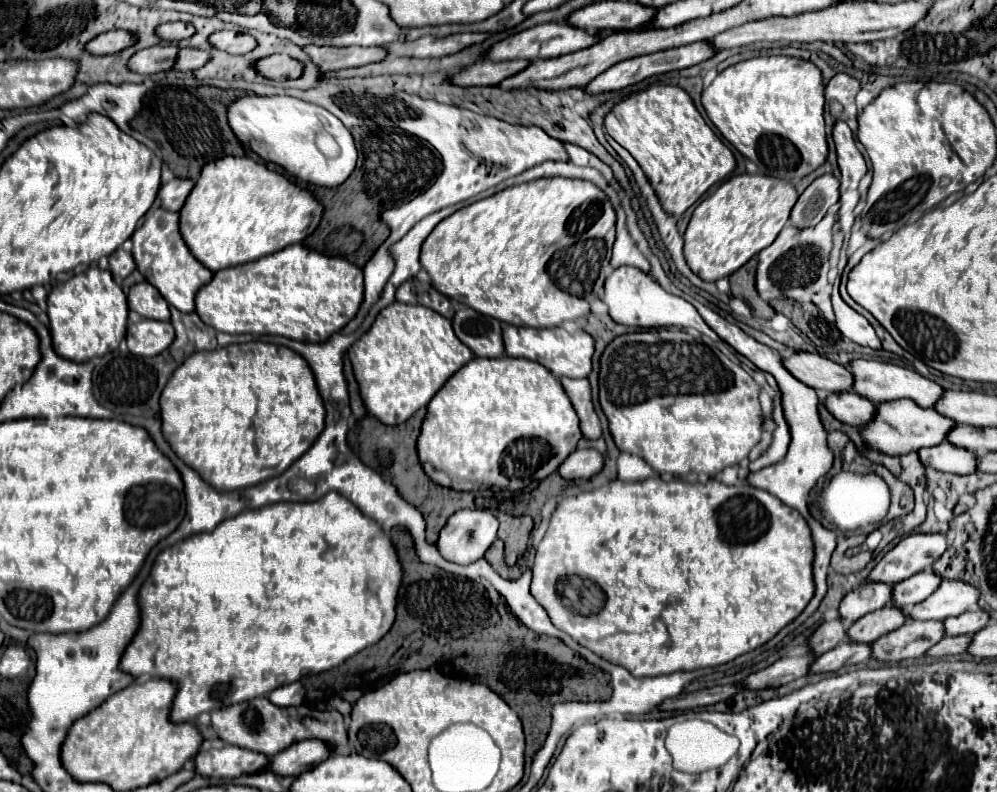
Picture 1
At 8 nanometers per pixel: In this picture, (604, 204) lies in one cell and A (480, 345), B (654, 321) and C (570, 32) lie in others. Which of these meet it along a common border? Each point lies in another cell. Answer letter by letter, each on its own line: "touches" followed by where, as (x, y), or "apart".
A: touches (481, 313)
B: touches (604, 283)
C: apart

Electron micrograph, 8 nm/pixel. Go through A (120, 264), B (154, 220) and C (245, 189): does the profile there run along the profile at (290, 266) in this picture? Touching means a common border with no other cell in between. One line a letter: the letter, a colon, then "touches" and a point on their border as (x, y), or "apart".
A: apart
B: touches (199, 290)
C: touches (259, 258)

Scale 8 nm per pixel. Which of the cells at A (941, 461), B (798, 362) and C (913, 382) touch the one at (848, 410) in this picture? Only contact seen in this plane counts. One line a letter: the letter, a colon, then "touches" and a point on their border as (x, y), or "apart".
A: apart
B: touches (837, 392)
C: touches (865, 397)

